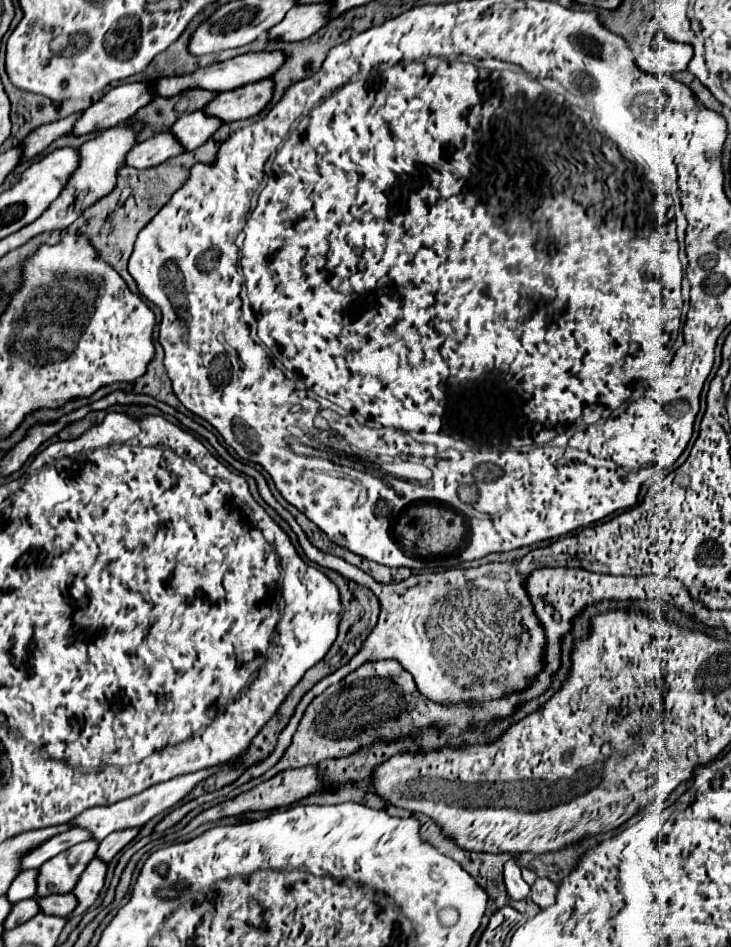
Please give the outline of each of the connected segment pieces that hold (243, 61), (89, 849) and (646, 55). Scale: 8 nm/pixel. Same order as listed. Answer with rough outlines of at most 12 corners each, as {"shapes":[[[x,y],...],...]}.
{"shapes":[[[283,51],[245,53],[183,77],[157,79],[157,95],[185,87],[231,91],[277,73]],[[85,841],[39,867],[37,895],[71,893],[99,843]],[[657,33],[635,63],[645,73],[685,71],[693,47]]]}

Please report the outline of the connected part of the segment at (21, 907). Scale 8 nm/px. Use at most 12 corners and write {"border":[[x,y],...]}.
{"border":[[35,897],[13,905],[5,927],[13,927],[33,919],[41,907]]}

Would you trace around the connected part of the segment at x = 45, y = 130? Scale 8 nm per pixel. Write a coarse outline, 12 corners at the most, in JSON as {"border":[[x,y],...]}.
{"border":[[83,113],[41,125],[25,137],[25,159],[69,135]]}

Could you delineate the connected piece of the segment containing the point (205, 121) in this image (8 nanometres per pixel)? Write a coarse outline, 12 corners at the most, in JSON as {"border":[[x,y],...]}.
{"border":[[195,111],[177,119],[173,135],[189,151],[213,137],[223,121]]}

